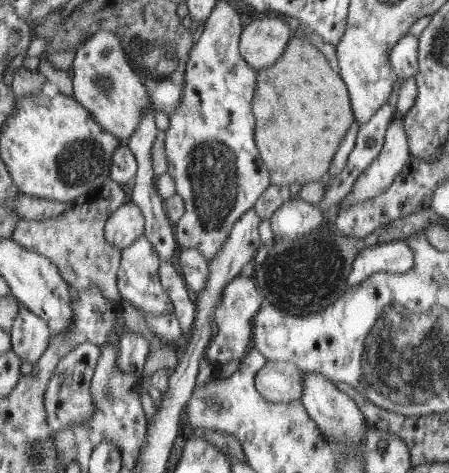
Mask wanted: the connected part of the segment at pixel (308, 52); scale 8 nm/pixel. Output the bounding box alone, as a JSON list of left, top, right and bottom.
[253,37,354,185]

